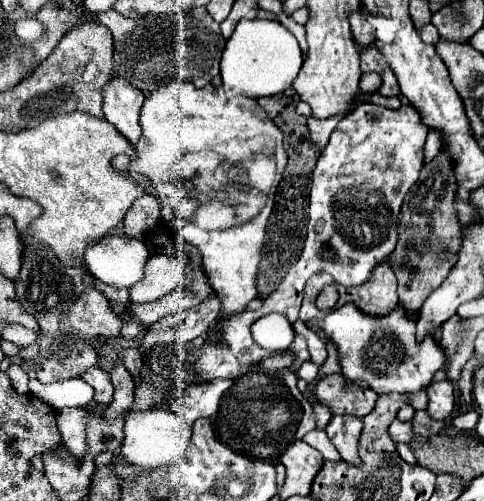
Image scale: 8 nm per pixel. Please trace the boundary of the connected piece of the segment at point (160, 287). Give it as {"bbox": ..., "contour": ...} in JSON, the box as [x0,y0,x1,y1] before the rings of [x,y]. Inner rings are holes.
{"bbox":[129,254,183,302],"contour":[[[155,254],[147,264],[145,278],[129,288],[131,302],[153,302],[179,284],[183,284],[183,262],[167,254]]]}

